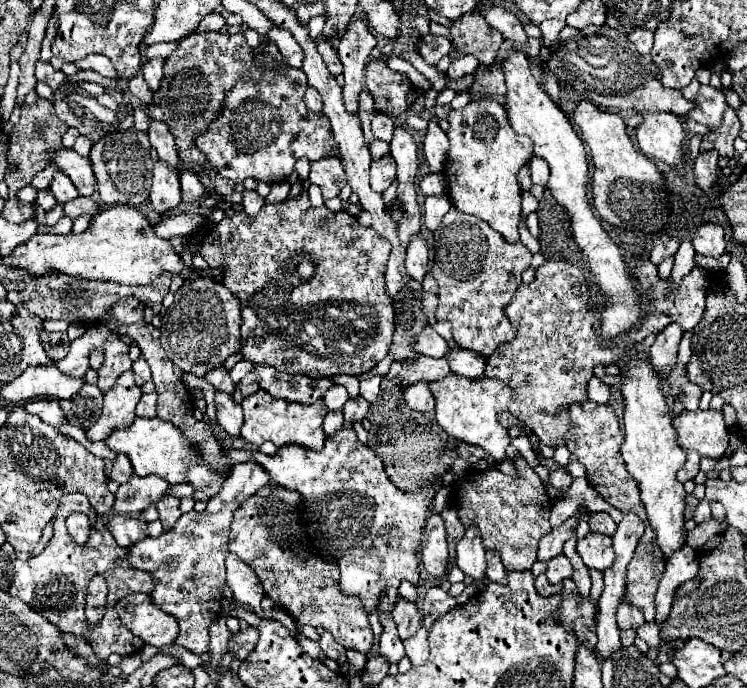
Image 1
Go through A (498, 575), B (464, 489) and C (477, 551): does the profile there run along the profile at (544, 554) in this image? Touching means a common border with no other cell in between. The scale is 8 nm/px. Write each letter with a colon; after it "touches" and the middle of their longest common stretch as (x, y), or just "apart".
A: apart
B: touches (538, 543)
C: apart

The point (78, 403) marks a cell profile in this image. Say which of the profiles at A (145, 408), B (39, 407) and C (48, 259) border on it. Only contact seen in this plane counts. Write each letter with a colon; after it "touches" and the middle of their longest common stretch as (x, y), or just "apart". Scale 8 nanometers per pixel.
A: apart
B: touches (62, 411)
C: apart

